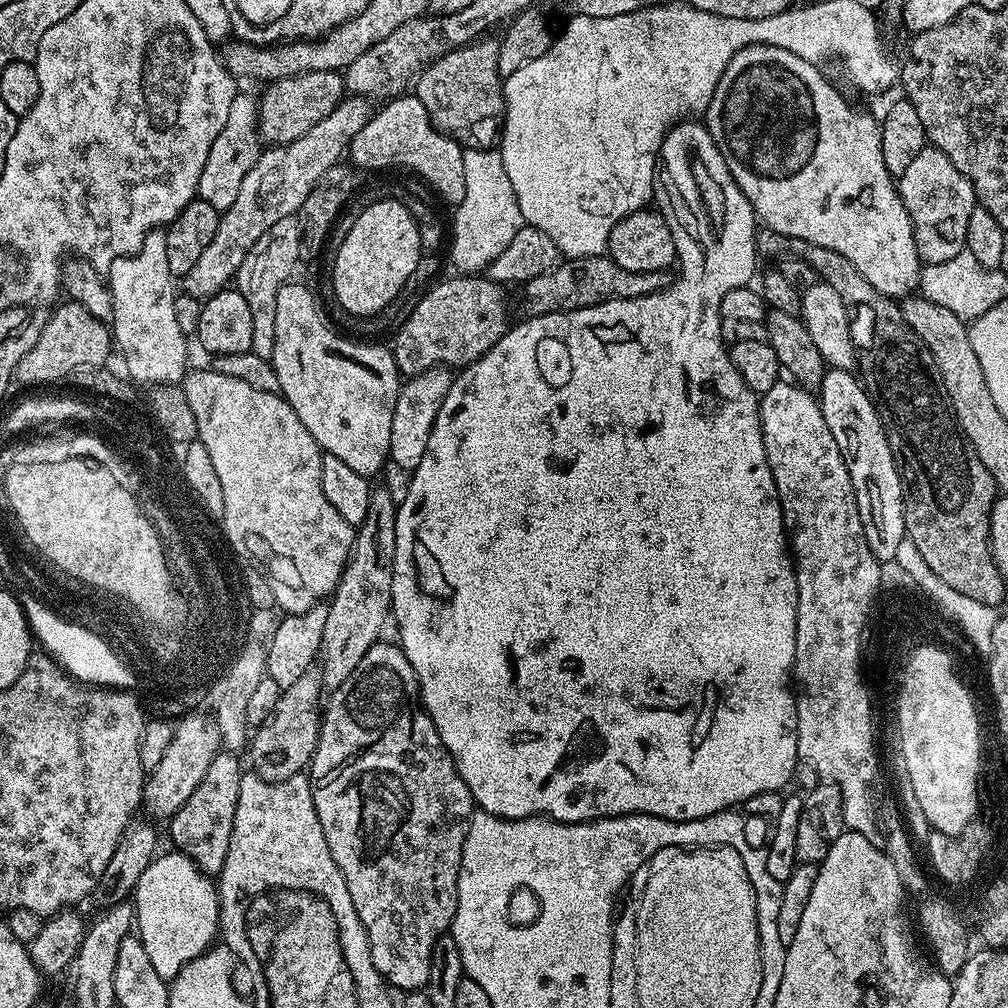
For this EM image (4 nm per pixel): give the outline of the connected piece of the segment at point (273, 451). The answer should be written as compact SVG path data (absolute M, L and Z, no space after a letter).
M215 370L207 371L189 371L182 381L182 387L190 409L194 412L194 418L197 419L199 443L206 446L210 459L214 461L214 471L218 473L218 482L222 482L222 502L228 500L228 529L222 532L223 539L229 545L240 544L240 540L244 540L244 544L248 544L247 555L264 570L268 579L276 576L276 593L271 595L271 599L275 607L281 608L281 613L289 616L302 614L310 610L310 606L321 603L335 592L336 583L340 581L340 576L348 564L348 556L352 552L354 529L346 522L346 518L342 518L342 514L338 514L338 510L334 510L334 506L330 506L326 494L322 494L322 462L320 461L322 449L316 445L316 440L310 434L310 430L302 426L298 414L294 414L294 410L285 402L283 396L275 392L258 390L258 386L250 386L250 382L242 378L232 378L230 374L222 374Z

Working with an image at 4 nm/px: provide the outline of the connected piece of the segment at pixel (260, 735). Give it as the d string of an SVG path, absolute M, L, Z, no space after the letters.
M310 670L294 682L294 686L283 689L278 698L278 706L267 721L255 729L250 736L250 747L246 755L252 759L251 771L266 778L266 782L282 782L294 778L294 774L304 772L312 763L316 743L320 737L322 719L322 681L319 671Z

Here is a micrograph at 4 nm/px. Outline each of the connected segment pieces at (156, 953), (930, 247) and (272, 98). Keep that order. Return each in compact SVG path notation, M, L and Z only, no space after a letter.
M163 852L153 858L142 878L138 878L134 924L154 970L170 982L191 960L213 947L220 931L220 893L213 877L197 868L184 852Z
M926 146L914 157L906 174L898 177L900 197L910 214L918 254L925 265L949 262L965 251L966 226L970 214L977 208L974 186L942 154L942 150Z
M339 71L300 72L297 76L287 76L273 80L267 85L264 97L259 97L260 113L258 126L260 138L265 145L289 144L294 138L302 138L314 122L322 122L330 110L334 110L345 99L344 77Z

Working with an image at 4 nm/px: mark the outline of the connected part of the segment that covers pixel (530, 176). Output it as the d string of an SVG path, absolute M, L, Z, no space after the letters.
M654 2L649 8L639 8L633 12L626 14L618 14L608 18L596 18L594 16L577 16L571 17L572 21L565 26L564 29L559 29L558 35L553 39L550 50L546 54L542 54L542 58L534 58L534 62L530 62L526 66L522 66L518 70L514 70L514 74L510 74L504 80L504 127L498 137L498 151L502 158L502 166L506 170L506 178L510 178L510 186L514 190L514 194L518 198L518 210L522 214L525 225L529 228L537 228L542 230L544 234L549 235L550 239L558 246L561 257L575 258L577 256L602 256L607 253L608 239L614 230L614 226L618 226L618 222L622 222L622 218L626 218L630 214L641 211L645 207L644 204L652 196L652 183L656 180L656 168L658 172L658 157L660 147L666 138L666 134L674 125L681 123L685 118L695 117L697 114L704 113L710 106L710 98L714 98L714 90L718 86L718 82L722 78L722 74L726 70L726 66L730 62L730 58L734 58L734 54L738 54L738 50L742 50L751 44L759 44L765 39L764 27L765 21L762 20L747 20L746 18L726 18L718 14L710 14L706 10L698 10L690 2L684 4L660 4Z

